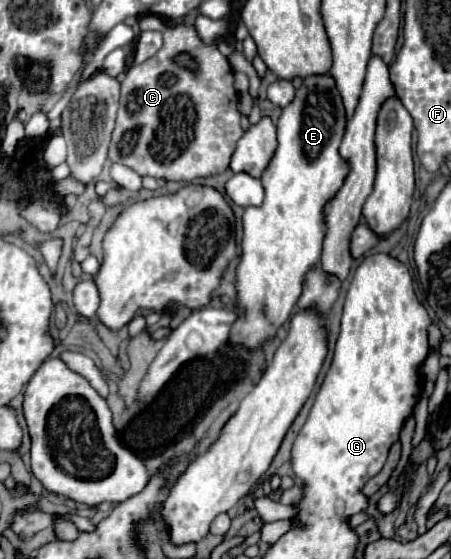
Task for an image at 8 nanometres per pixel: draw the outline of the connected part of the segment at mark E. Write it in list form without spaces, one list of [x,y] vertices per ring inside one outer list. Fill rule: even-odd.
[[[329,71],[303,77],[303,83],[295,91],[295,99],[283,107],[277,121],[277,149],[261,175],[265,185],[265,199],[259,207],[247,207],[243,213],[243,255],[241,263],[237,265],[235,285],[235,307],[239,309],[239,319],[233,323],[231,341],[255,349],[263,345],[265,339],[275,335],[277,325],[289,321],[297,297],[301,295],[301,277],[321,259],[323,237],[327,231],[325,205],[337,195],[349,173],[349,161],[339,153],[345,123],[345,105]]]

